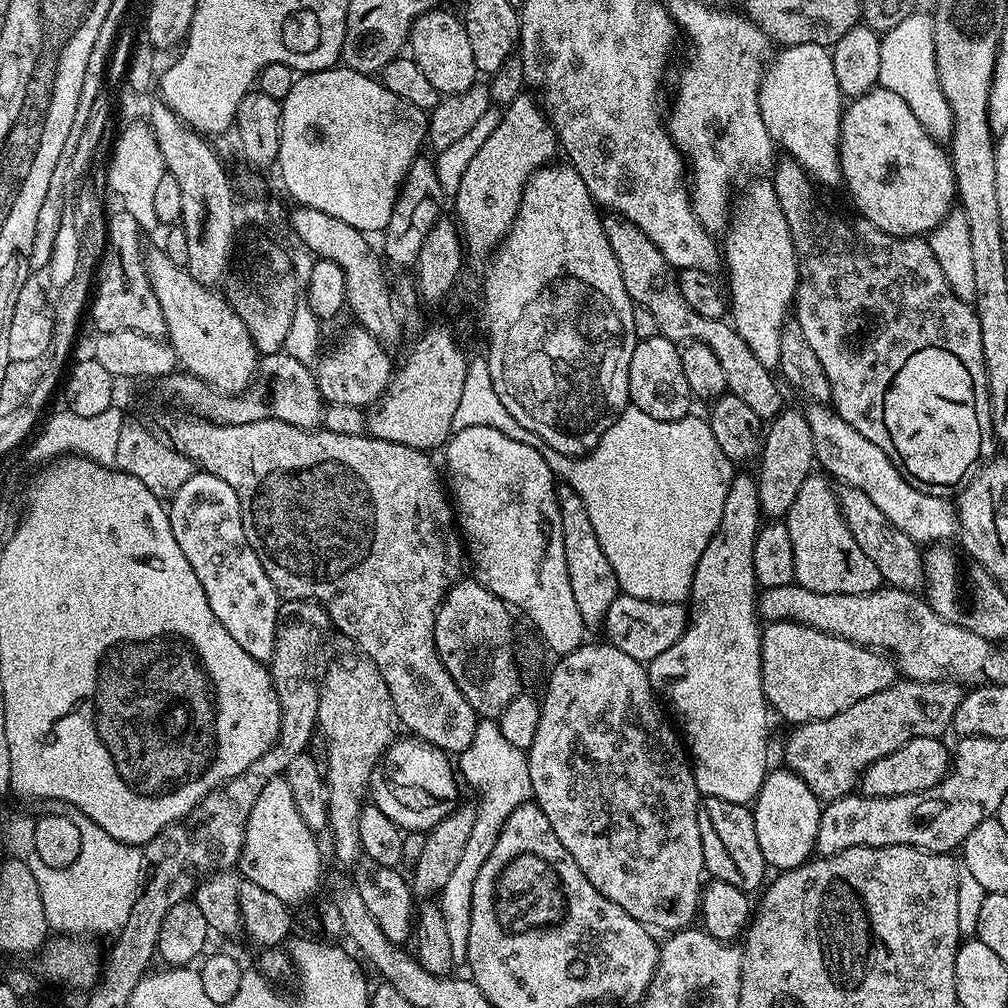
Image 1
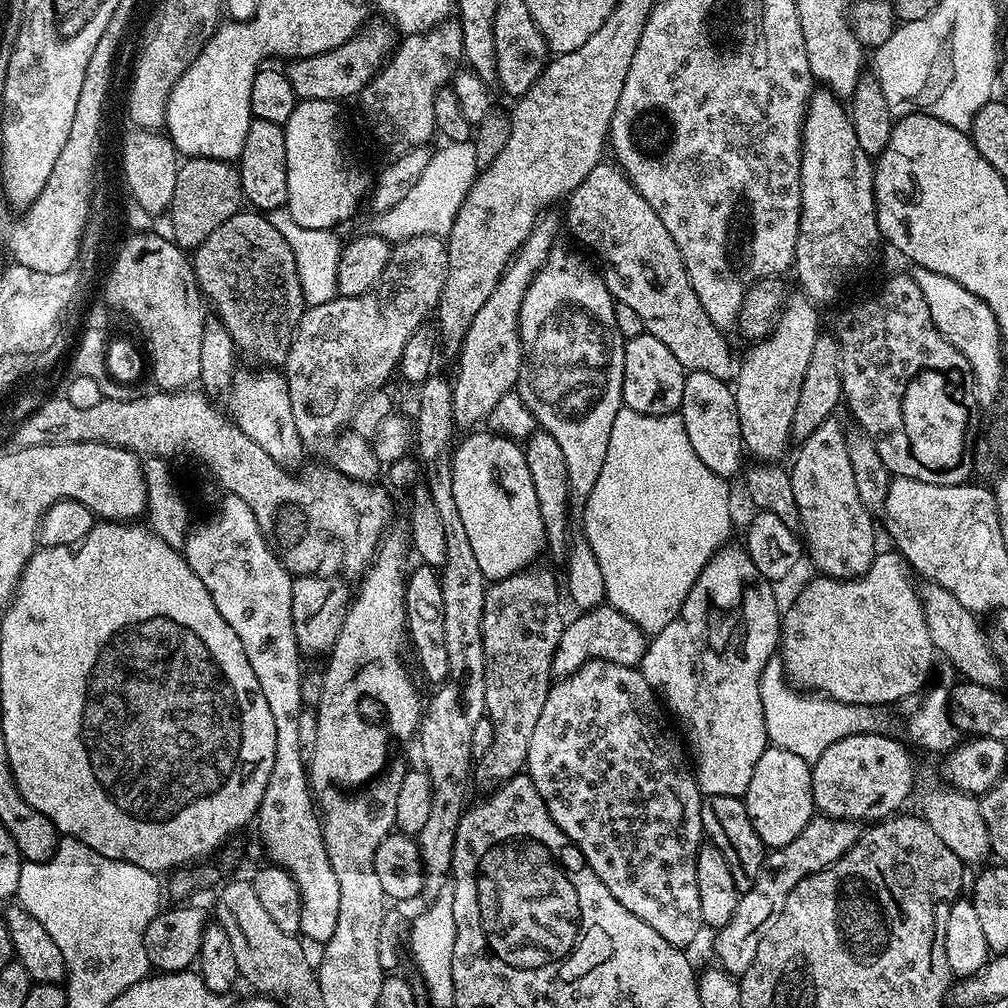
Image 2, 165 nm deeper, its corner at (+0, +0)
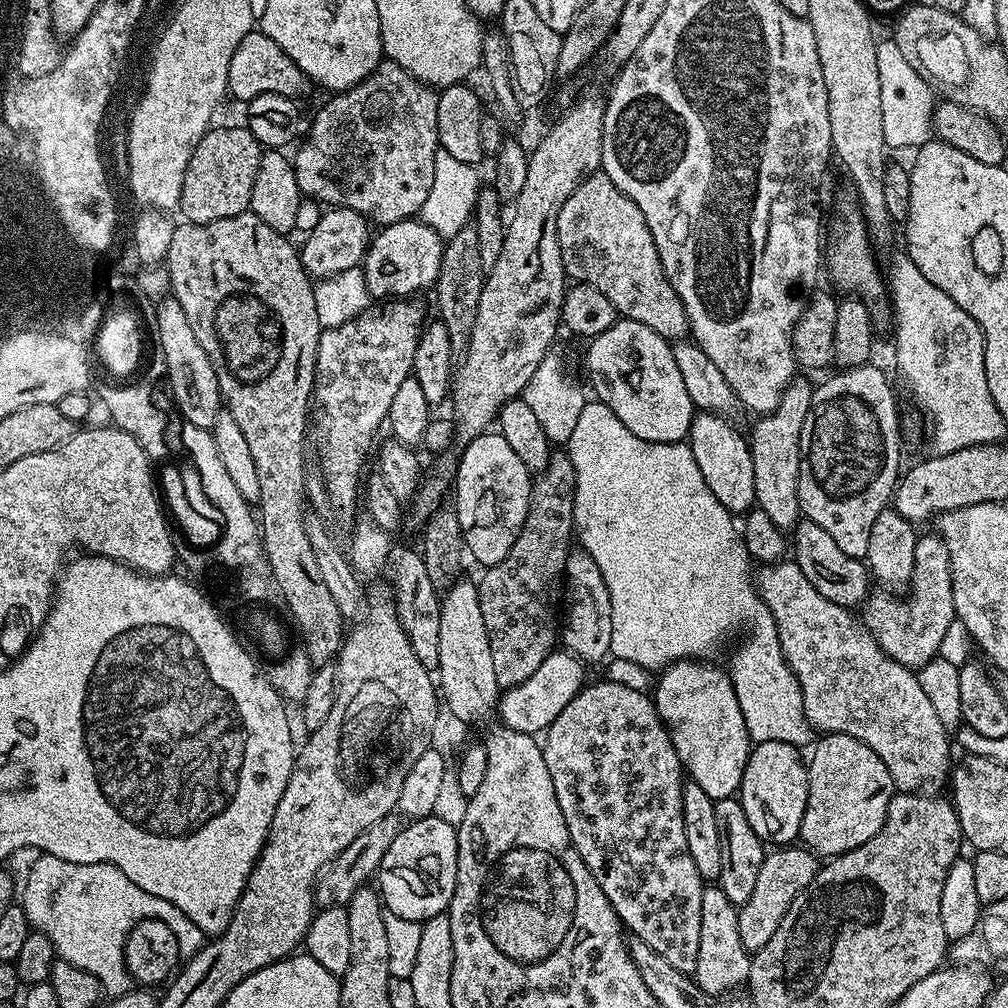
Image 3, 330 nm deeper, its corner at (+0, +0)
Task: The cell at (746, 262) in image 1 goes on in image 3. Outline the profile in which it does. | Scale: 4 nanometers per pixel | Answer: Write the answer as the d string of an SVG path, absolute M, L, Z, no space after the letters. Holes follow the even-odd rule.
M793 378L780 396L774 411L761 415L750 431L750 447L754 462L755 507L764 512L774 526L783 530L796 527L802 513L798 502L798 474L800 473L800 439L806 414L812 409L813 385L801 378Z

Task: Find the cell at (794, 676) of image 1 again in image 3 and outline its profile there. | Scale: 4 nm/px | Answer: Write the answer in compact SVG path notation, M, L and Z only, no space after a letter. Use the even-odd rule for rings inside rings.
M921 535L914 550L914 574L907 589L908 600L900 600L899 595L883 590L869 595L862 605L862 623L871 632L878 646L894 662L913 670L926 666L932 659L939 657L942 638L956 619L954 596L952 594L952 571L950 554L939 535Z

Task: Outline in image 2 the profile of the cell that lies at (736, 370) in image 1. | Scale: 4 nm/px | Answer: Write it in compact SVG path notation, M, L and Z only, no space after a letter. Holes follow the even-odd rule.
M612 162L594 166L594 170L590 170L590 174L586 174L572 195L567 197L567 204L566 228L572 231L574 239L581 240L586 247L596 251L601 264L599 267L613 300L631 306L638 313L638 318L642 318L645 333L658 338L658 342L662 342L662 346L666 346L666 350L670 350L670 354L674 354L674 358L678 358L680 365L688 372L714 374L714 378L731 381L738 368L734 360L732 364L732 348L724 337L727 335L718 326L714 326L710 314L706 314L702 302L698 302L698 294L694 294L694 286L690 286L682 254L674 238L670 238L670 230L662 226L662 218L654 214L650 202L642 198L642 194L628 181L623 171Z

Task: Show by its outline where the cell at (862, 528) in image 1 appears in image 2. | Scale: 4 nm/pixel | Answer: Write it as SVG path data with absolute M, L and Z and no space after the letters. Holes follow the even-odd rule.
M926 582L919 587L918 591L923 613L926 614L926 626L930 630L933 649L937 653L942 652L963 675L961 677L969 683L1001 689L1006 670L993 654L989 646L987 631L978 622L979 617L966 610L966 606L942 586Z

